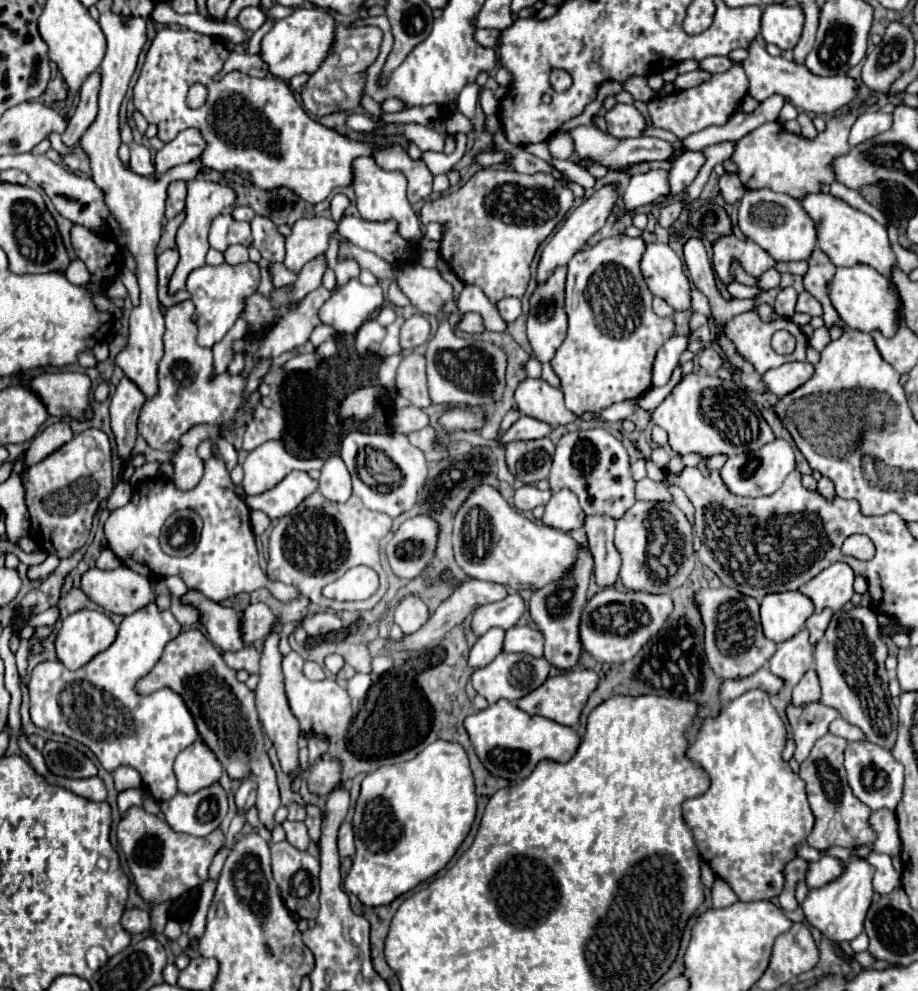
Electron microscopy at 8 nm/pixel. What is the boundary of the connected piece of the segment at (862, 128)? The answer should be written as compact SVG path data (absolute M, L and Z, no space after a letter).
M880 110L876 112L864 112L858 116L850 130L850 146L860 144L862 140L870 140L882 132L886 132L892 126L892 114L884 114Z

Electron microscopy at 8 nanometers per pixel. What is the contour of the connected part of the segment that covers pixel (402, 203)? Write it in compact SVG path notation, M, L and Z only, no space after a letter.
M358 156L352 162L352 190L356 194L356 206L358 212L364 220L398 220L400 224L400 232L402 236L406 236L408 240L420 240L421 248L439 250L440 241L432 241L426 239L420 232L420 224L418 218L406 198L406 178L400 172L388 172L376 166L372 156Z

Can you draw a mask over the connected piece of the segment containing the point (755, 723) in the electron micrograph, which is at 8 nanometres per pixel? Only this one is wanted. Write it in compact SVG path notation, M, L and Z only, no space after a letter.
M750 690L726 704L716 716L702 720L696 740L686 750L688 760L698 764L710 776L710 788L702 796L690 798L682 804L684 820L694 834L704 862L716 876L732 886L742 902L770 900L780 894L784 884L782 868L786 866L786 860L794 858L794 848L806 844L806 836L814 826L802 778L782 760L784 744L786 726L770 704L770 698L764 692Z

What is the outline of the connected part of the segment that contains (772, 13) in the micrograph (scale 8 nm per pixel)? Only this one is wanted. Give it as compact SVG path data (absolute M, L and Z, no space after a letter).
M770 4L764 8L762 36L768 44L776 44L780 50L792 50L798 44L802 26L802 8L790 8L782 4Z

